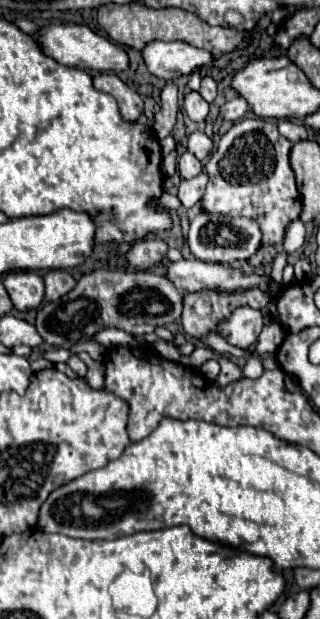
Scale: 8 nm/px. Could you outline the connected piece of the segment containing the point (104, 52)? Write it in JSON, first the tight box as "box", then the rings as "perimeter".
{"box":[39,24,129,72],"perimeter":[[[49,24],[41,28],[39,44],[47,56],[57,60],[59,64],[81,68],[81,70],[99,70],[99,72],[125,72],[129,68],[129,56],[119,46],[109,42],[107,38],[91,32],[87,26],[79,24]]]}

